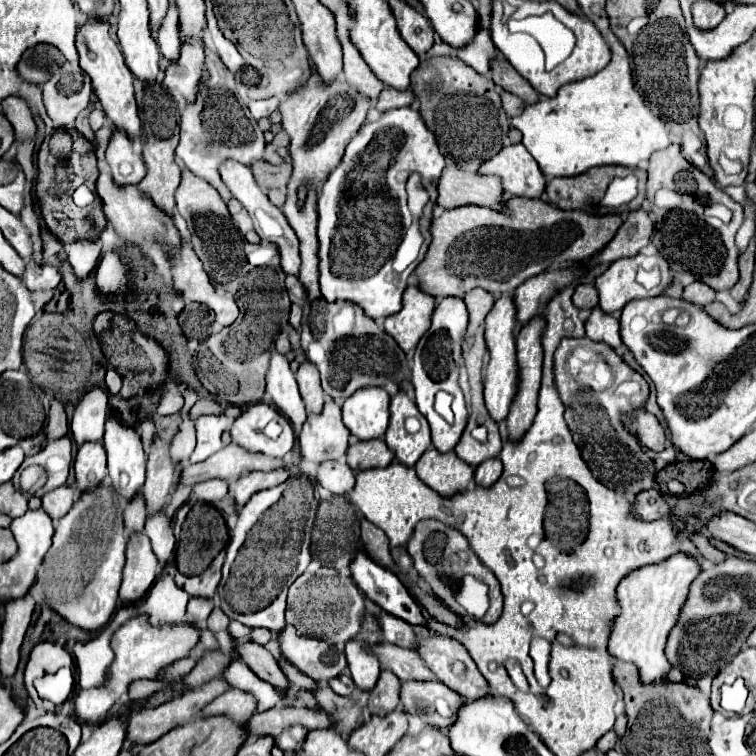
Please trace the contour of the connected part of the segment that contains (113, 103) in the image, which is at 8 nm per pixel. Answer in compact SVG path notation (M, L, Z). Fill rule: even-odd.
M86 22L86 26L82 26L78 30L76 48L80 54L80 66L92 78L94 92L100 98L100 104L102 104L106 116L112 120L112 124L116 128L122 128L132 140L138 142L140 134L142 134L142 126L140 126L138 108L136 108L136 100L134 100L132 74L126 68L118 46L110 38L110 24L108 22Z

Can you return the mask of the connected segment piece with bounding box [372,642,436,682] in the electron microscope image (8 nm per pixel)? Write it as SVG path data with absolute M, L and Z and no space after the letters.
M382 642L372 648L372 652L378 654L380 666L384 670L392 670L402 682L416 680L416 682L428 682L436 680L436 674L424 664L424 660L414 650L404 650L400 646Z

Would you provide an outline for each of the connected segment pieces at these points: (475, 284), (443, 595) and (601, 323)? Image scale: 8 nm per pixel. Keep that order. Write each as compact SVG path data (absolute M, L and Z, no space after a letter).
M510 198L508 212L494 212L480 206L464 206L456 210L444 210L442 216L434 218L430 224L432 242L428 246L426 258L418 264L414 274L418 276L418 286L422 292L444 298L444 296L462 296L472 288L484 288L486 292L500 296L512 294L528 278L566 266L568 262L582 262L596 256L618 232L622 226L618 214L592 216L584 210L560 210L554 204L548 204L540 198Z
M420 520L414 528L414 534L412 538L408 540L406 544L406 550L410 552L412 556L412 562L414 562L414 568L416 572L424 578L424 582L432 588L434 596L440 598L448 608L452 608L458 616L464 618L464 608L458 604L458 600L454 598L454 590L458 586L458 580L462 580L466 574L472 574L480 580L484 580L488 584L488 600L490 600L490 608L488 612L480 618L480 622L484 624L494 624L500 614L502 614L502 594L500 594L500 584L496 580L496 576L476 558L476 554L470 550L470 544L468 540L456 530L456 528L450 528L448 524L442 524L438 520Z
M594 308L594 310L590 312L584 328L586 328L586 336L588 336L590 340L606 342L606 344L612 346L612 348L616 348L616 346L622 344L620 332L618 332L618 328L620 328L618 320L616 320L612 314L602 312L600 308Z

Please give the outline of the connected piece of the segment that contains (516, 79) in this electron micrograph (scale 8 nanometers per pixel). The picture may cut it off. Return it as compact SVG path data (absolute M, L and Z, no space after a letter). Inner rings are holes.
M498 54L492 62L490 62L490 68L492 68L492 80L502 86L506 92L512 92L516 94L518 98L522 98L526 104L532 104L532 102L538 102L540 94L508 64L508 60Z

